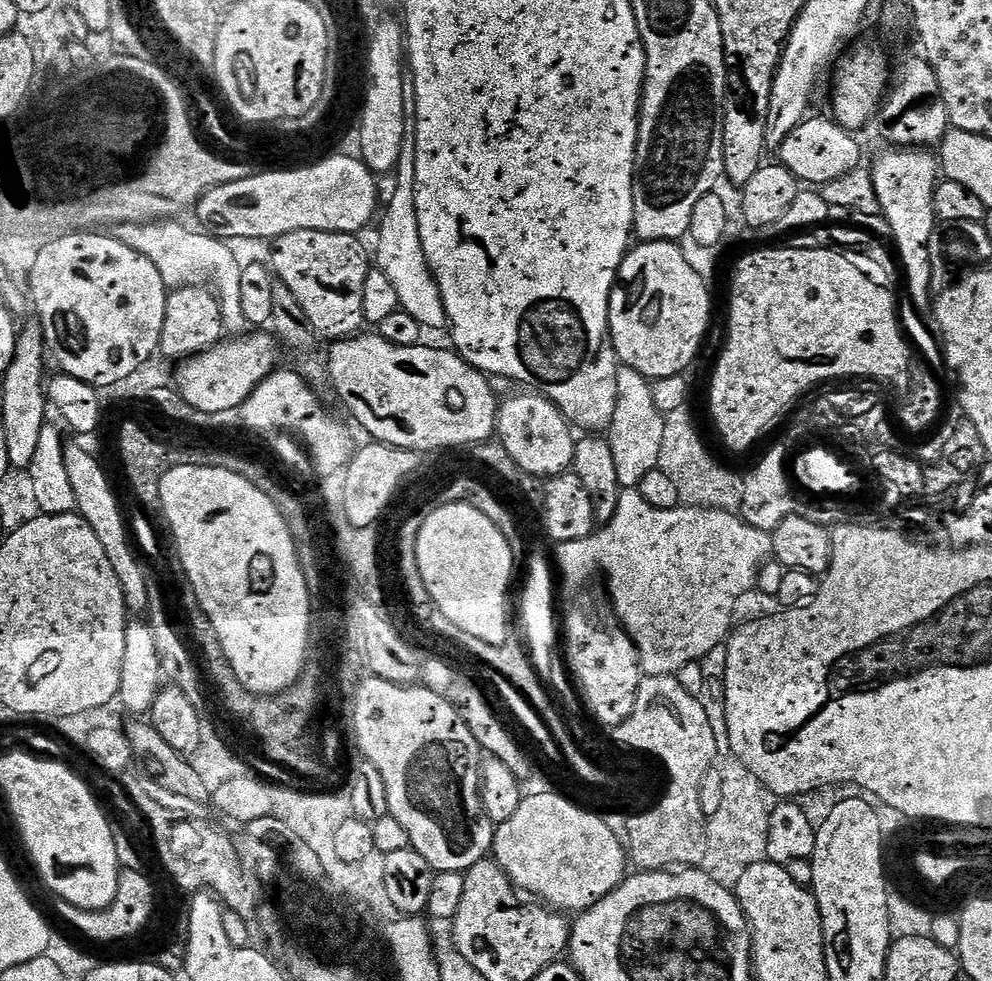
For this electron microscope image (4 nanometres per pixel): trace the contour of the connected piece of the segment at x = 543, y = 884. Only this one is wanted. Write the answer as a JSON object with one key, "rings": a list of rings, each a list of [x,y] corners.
{"rings":[[[540,792],[537,796],[525,795],[518,810],[514,810],[512,817],[494,832],[494,859],[500,869],[521,892],[539,898],[545,905],[564,914],[585,912],[591,904],[612,891],[626,875],[626,848],[621,837],[612,836],[611,826],[602,817],[587,810],[564,794],[555,796],[552,792]]]}

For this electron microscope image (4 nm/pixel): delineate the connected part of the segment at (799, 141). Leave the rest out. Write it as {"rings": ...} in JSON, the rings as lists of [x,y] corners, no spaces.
{"rings":[[[805,119],[803,124],[794,129],[780,143],[778,149],[779,163],[794,173],[796,179],[808,186],[819,186],[826,182],[834,182],[834,178],[842,178],[850,170],[861,167],[860,148],[847,129],[841,128],[833,119]]]}

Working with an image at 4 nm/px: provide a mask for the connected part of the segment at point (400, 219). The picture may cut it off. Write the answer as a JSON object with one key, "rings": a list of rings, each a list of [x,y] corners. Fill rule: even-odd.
{"rings":[[[396,188],[392,192],[392,201],[388,204],[388,209],[379,217],[380,233],[376,236],[376,260],[374,256],[375,267],[382,270],[382,274],[386,274],[386,278],[390,278],[391,285],[394,286],[395,293],[398,294],[398,302],[400,308],[406,314],[410,314],[425,329],[445,327],[446,317],[444,315],[444,303],[440,297],[440,291],[436,285],[436,279],[432,276],[432,271],[428,268],[428,263],[424,258],[424,251],[420,246],[418,238],[418,220],[416,218],[416,207],[412,201],[413,189]]]}

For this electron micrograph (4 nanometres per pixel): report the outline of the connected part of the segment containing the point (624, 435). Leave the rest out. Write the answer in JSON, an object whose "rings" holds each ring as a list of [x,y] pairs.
{"rings":[[[619,365],[616,370],[614,418],[606,429],[606,441],[621,485],[637,487],[641,478],[659,465],[665,419],[665,415],[655,405],[647,377],[628,365]]]}

